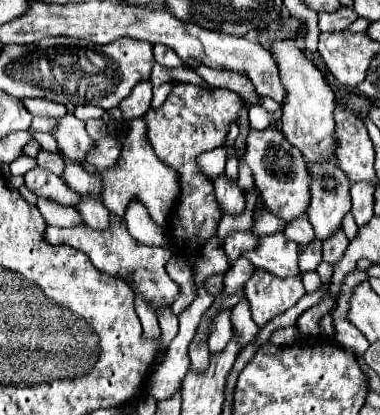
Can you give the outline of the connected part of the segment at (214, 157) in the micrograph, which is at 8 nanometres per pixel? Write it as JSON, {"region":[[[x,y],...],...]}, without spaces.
{"region":[[[215,148],[211,152],[205,152],[197,158],[197,164],[201,172],[205,172],[211,180],[215,180],[223,170],[225,170],[225,160],[227,160],[227,150],[225,148]]]}

